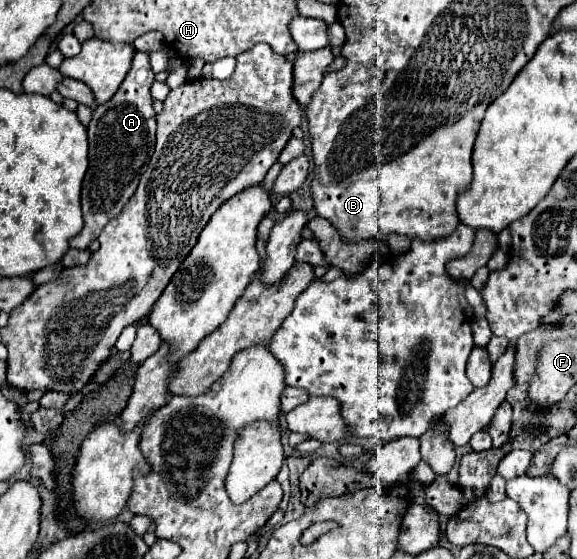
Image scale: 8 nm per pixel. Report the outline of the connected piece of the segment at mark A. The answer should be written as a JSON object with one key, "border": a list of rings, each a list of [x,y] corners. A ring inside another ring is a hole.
{"border":[[[136,53],[132,67],[128,71],[126,79],[122,81],[120,89],[116,91],[116,95],[108,103],[98,105],[94,111],[94,117],[88,125],[88,143],[90,143],[88,159],[90,159],[90,165],[88,165],[88,171],[86,171],[84,183],[82,183],[84,229],[76,237],[70,239],[70,247],[74,247],[74,249],[88,249],[90,241],[94,241],[102,233],[102,229],[110,221],[110,217],[118,215],[122,211],[124,203],[128,203],[128,199],[134,195],[142,173],[148,167],[148,161],[150,161],[152,151],[154,151],[154,141],[156,141],[156,137],[154,137],[156,135],[156,119],[154,119],[156,113],[152,109],[152,97],[150,97],[152,81],[154,81],[154,73],[152,73],[150,63],[148,63],[148,53]]]}

